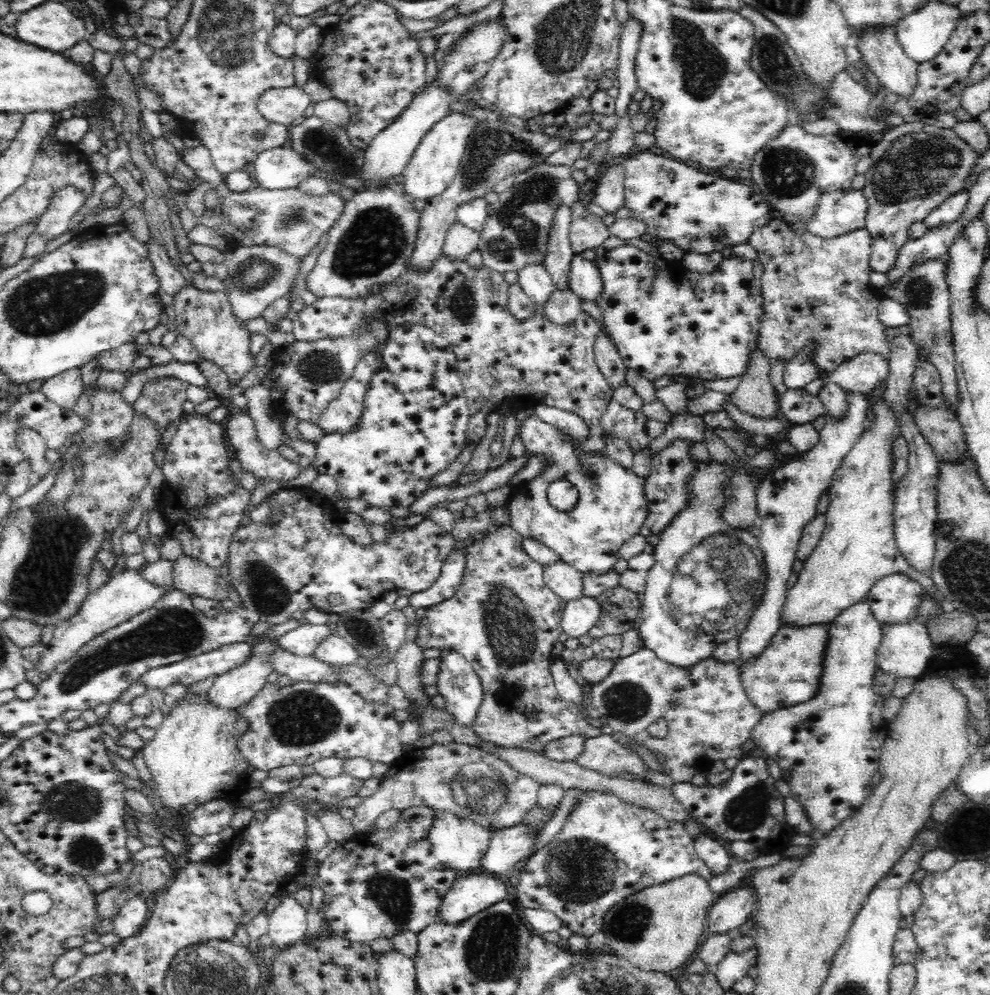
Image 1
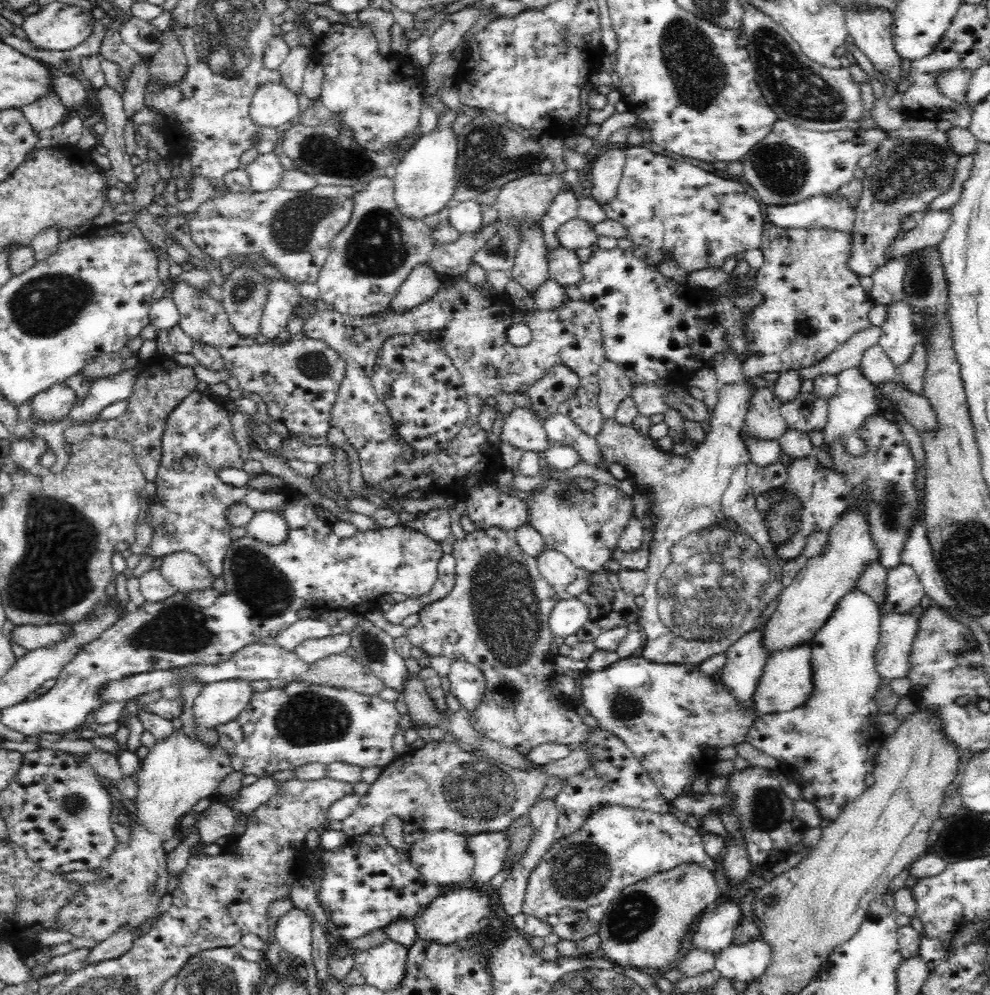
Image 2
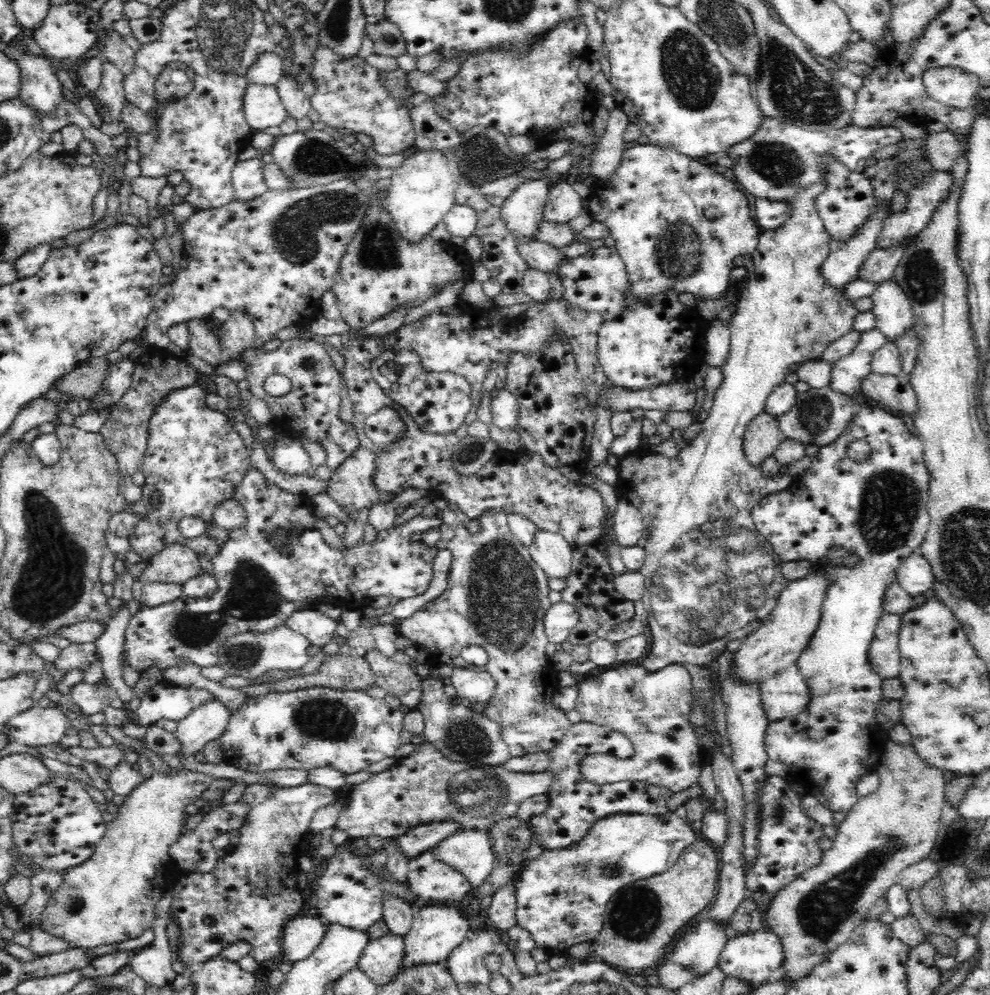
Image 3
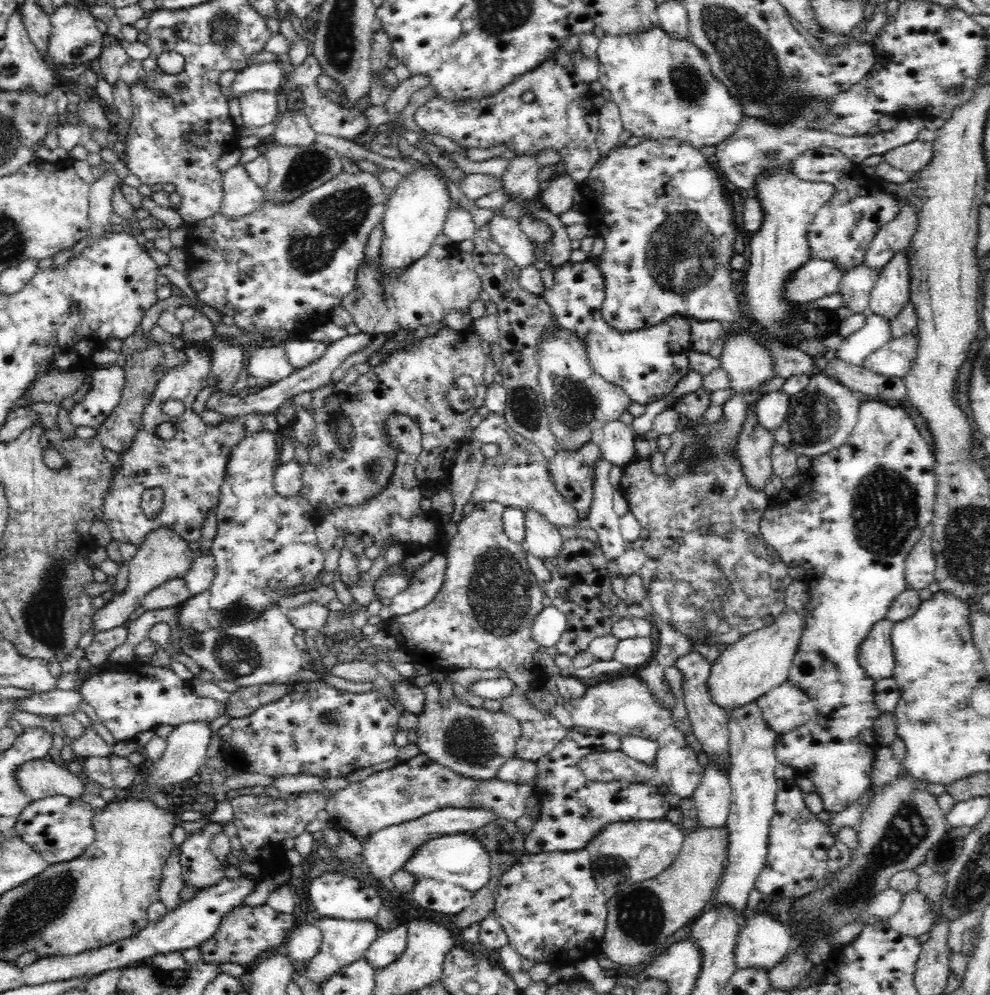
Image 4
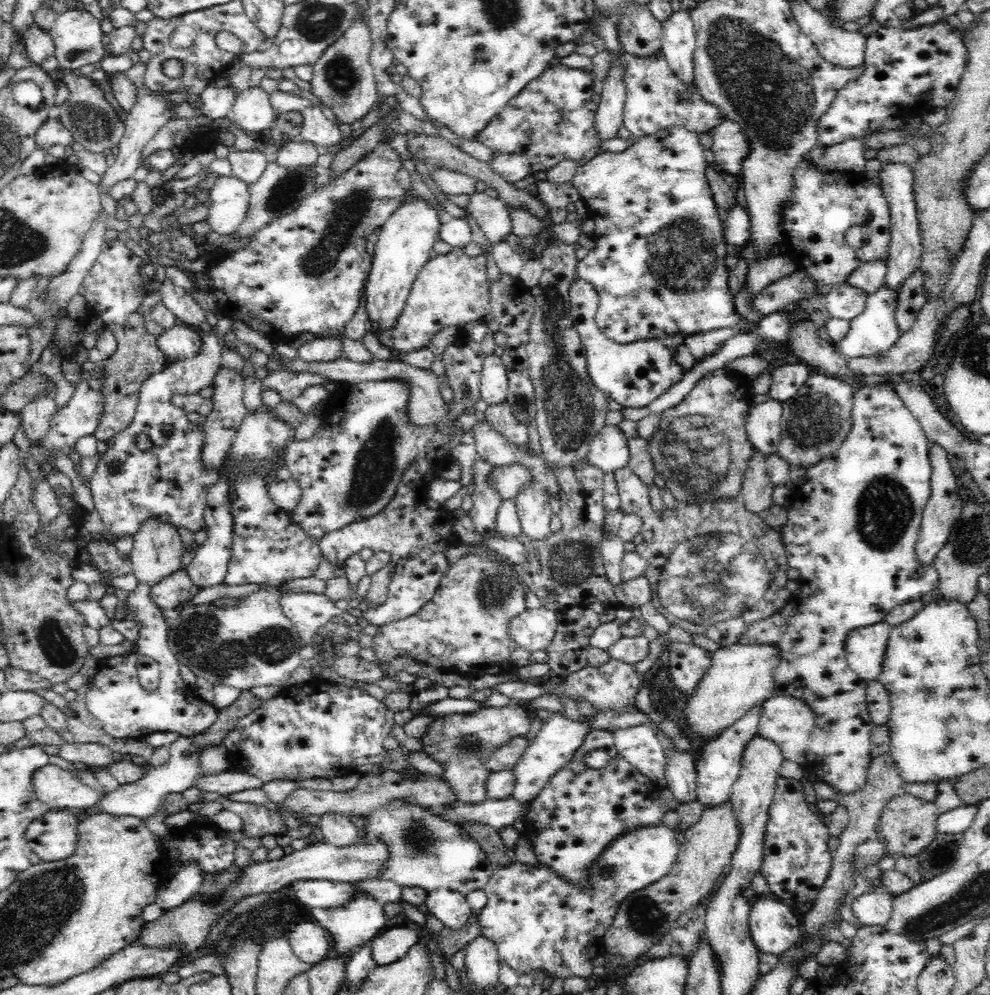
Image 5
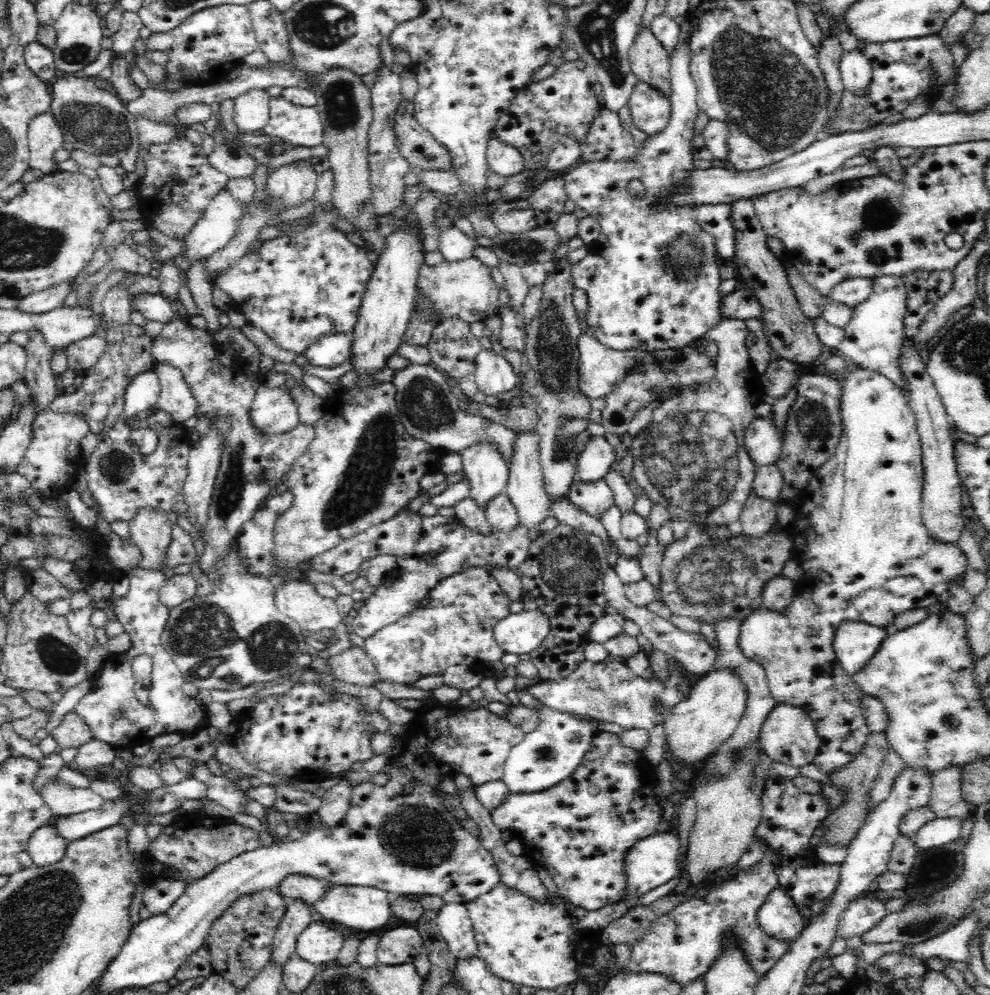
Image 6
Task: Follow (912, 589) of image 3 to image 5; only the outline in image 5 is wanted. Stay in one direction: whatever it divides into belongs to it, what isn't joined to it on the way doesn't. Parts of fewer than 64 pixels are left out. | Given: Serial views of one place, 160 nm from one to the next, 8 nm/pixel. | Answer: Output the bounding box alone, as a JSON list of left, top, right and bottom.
[915,442,963,566]

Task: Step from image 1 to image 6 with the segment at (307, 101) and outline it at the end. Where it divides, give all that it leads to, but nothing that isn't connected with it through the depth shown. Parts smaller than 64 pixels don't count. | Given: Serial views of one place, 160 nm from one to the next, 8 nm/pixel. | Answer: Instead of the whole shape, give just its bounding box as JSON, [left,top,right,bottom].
[233,89,270,133]

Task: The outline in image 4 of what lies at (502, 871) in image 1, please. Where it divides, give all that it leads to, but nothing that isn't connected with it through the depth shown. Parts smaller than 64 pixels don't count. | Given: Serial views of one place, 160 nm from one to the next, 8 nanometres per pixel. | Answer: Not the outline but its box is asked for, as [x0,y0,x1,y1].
[402,834,491,894]

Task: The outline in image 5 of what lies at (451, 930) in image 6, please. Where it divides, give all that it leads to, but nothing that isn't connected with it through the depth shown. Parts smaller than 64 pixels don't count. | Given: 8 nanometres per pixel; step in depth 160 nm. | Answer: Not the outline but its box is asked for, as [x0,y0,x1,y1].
[422,888,474,930]

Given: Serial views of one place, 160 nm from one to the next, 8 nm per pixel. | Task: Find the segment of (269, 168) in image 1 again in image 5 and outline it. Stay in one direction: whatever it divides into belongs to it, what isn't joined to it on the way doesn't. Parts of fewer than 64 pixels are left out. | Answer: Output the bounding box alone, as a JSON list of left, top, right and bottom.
[208,175,250,234]

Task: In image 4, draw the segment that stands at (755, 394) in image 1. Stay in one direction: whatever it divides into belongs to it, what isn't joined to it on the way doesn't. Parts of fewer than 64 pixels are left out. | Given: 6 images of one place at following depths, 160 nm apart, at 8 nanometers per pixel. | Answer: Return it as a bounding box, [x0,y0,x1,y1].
[737,406,776,490]

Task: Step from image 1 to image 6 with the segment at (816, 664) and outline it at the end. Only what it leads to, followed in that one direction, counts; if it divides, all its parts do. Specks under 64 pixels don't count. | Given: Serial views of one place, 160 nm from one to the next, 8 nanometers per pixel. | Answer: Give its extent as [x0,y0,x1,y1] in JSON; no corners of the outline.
[759,703,822,768]

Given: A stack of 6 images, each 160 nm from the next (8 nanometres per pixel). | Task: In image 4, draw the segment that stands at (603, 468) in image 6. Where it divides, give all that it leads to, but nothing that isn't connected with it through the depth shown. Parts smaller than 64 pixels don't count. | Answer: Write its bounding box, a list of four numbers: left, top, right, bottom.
[598,419,636,467]

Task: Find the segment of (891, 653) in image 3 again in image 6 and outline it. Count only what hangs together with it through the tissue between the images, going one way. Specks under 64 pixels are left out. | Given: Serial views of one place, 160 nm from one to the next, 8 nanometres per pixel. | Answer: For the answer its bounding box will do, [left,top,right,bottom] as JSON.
[834,620,888,674]

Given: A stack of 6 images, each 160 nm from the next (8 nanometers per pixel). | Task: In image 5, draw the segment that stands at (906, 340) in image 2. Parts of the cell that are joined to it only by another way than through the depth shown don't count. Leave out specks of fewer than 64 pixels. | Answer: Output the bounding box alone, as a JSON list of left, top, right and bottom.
[878,164,923,290]

